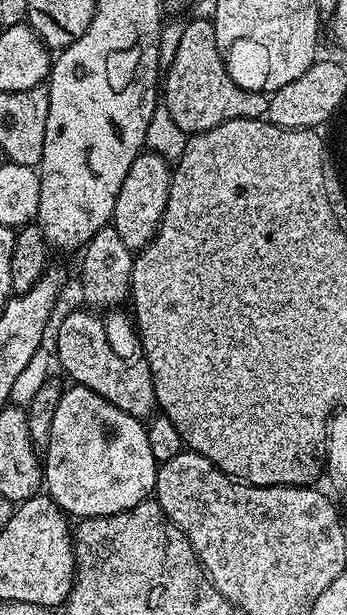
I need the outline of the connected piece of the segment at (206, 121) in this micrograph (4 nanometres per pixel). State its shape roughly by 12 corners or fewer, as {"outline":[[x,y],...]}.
{"outline":[[191,18],[164,106],[188,134],[260,120],[261,92],[232,82],[213,19]]}

